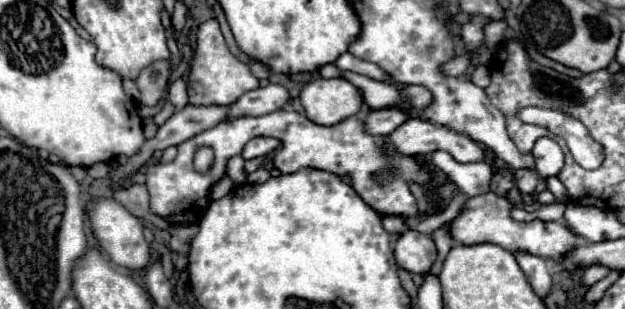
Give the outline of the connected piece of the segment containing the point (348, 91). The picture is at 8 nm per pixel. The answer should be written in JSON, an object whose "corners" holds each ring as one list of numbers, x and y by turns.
{"corners":[[315,78,303,86,301,104,311,122,335,126,359,112,363,96,345,78]]}

